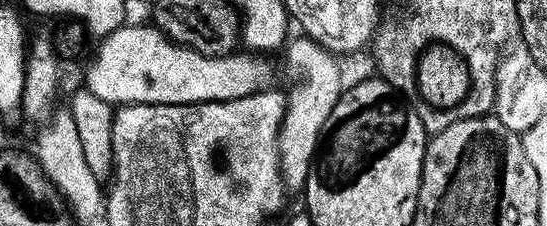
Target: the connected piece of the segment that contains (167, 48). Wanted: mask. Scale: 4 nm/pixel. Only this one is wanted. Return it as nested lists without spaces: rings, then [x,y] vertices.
[[[126,23],[115,31],[106,34],[85,73],[86,89],[90,96],[111,107],[128,107],[132,104],[147,105],[198,105],[206,101],[234,100],[249,96],[264,88],[262,81],[263,65],[258,58],[243,55],[218,55],[207,59],[201,53],[169,41],[161,30],[151,23],[132,25]]]

